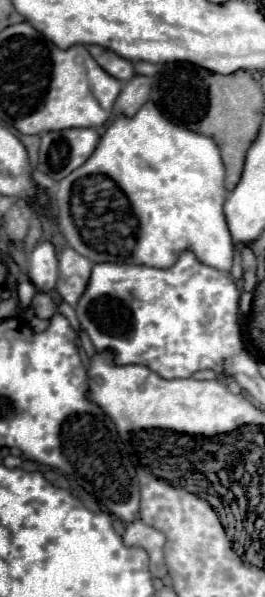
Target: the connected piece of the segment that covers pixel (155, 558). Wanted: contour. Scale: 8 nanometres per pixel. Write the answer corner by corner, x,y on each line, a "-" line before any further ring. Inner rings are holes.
141,520
129,524
125,528
125,534
123,534
123,542
127,546
139,546
143,548
147,554
149,554
149,564
153,566
153,570
161,570
163,568
163,546
165,546
165,536
143,524

